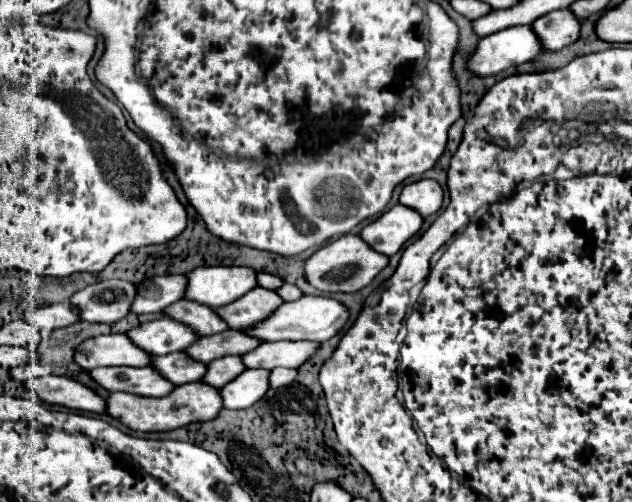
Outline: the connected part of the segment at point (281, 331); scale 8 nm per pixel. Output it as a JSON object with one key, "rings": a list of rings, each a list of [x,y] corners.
{"rings":[[[301,296],[299,300],[295,302],[283,302],[271,316],[267,316],[267,320],[261,320],[259,324],[255,324],[253,328],[245,328],[241,332],[245,332],[247,336],[255,336],[257,340],[263,340],[263,342],[277,342],[277,340],[311,340],[311,342],[325,342],[329,338],[333,338],[341,328],[343,324],[347,322],[349,318],[349,312],[343,304],[339,304],[337,300],[333,298],[325,298],[325,296]]]}

